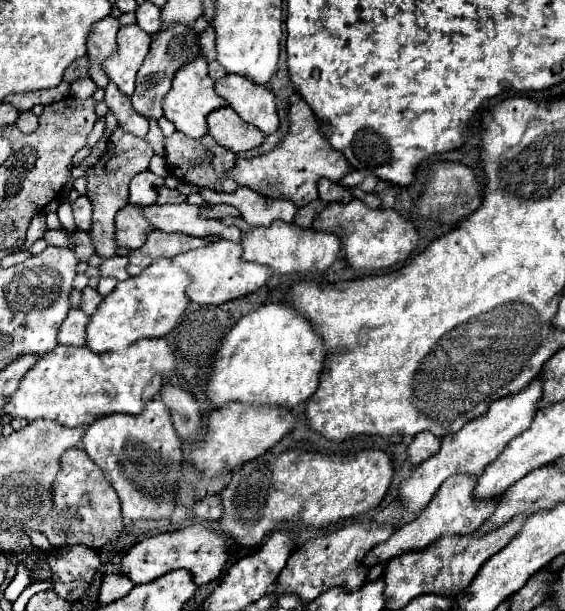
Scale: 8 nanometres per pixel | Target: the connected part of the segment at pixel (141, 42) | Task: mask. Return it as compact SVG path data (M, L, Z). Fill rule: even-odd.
M138 24L122 26L118 30L116 44L116 52L102 64L102 70L122 94L130 96L134 92L136 72L142 66L150 48L150 34L142 32Z

